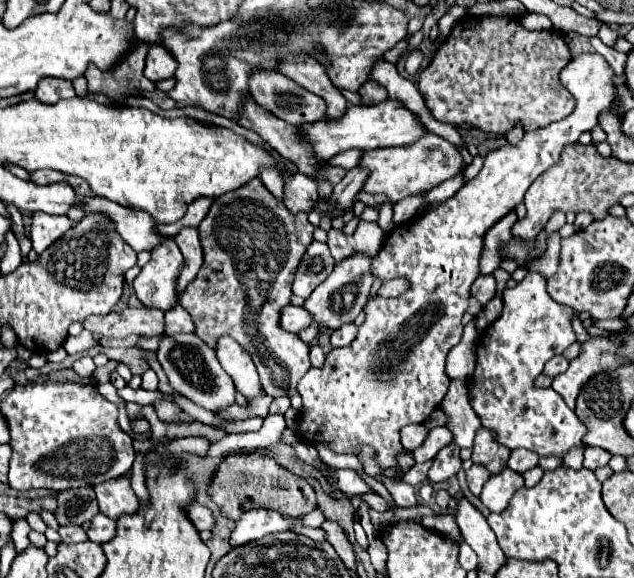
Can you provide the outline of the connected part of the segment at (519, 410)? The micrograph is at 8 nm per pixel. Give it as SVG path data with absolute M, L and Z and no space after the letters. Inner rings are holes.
M529 269L527 277L517 283L513 289L503 291L503 311L497 321L493 321L479 337L477 341L477 365L473 379L467 383L469 389L469 403L473 411L477 413L481 425L489 431L493 431L495 441L499 445L505 445L507 449L529 449L537 455L557 455L563 457L571 447L583 445L581 437L585 435L585 425L577 419L577 415L565 405L565 401L553 391L553 389L539 389L535 387L535 379L543 373L545 363L557 355L563 353L573 341L573 315L575 311L567 305L557 305L549 293L545 291L545 277L539 271Z

